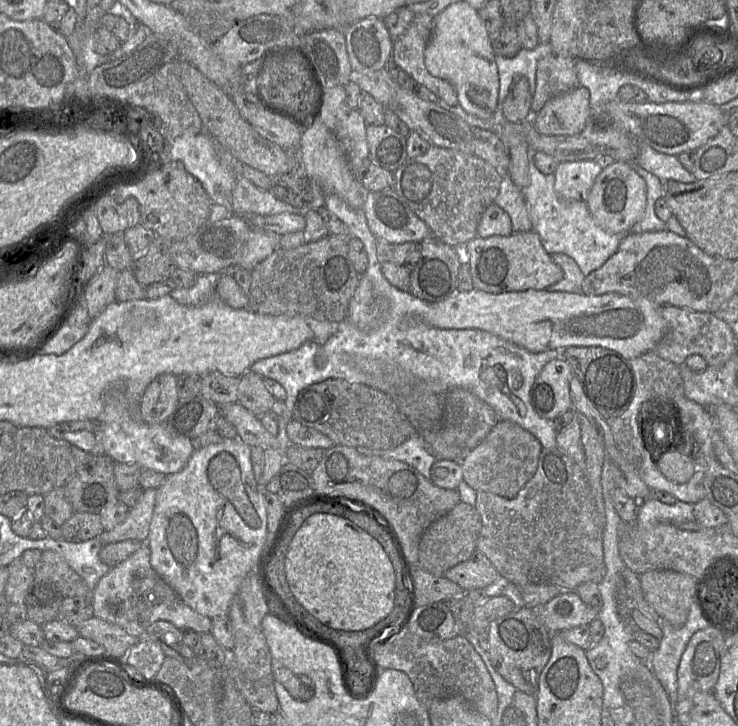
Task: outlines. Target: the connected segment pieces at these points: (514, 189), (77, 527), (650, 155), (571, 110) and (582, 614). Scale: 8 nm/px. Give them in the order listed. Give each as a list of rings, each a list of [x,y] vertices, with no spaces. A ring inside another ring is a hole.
[[[509,175],[503,177],[495,203],[510,216],[513,232],[532,230],[523,191],[514,184]]]
[[[75,512],[61,528],[62,539],[70,542],[91,540],[104,531],[100,515],[88,512]]]
[[[638,142],[638,148],[636,163],[661,181],[675,180],[682,183],[697,181],[695,176],[682,166],[677,156],[658,152],[643,142]]]
[[[579,86],[550,99],[530,120],[540,134],[572,136],[584,129],[591,113],[589,90]]]
[[[575,590],[563,591],[536,610],[550,633],[589,625],[599,614],[599,611],[584,603]]]

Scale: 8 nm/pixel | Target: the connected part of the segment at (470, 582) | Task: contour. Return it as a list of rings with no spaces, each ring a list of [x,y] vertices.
[[[478,549],[473,552],[468,560],[448,569],[444,576],[465,591],[474,588],[483,589],[502,579],[491,561]]]

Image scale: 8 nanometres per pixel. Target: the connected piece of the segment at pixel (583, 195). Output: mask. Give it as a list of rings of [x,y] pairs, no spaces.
[[[594,160],[560,162],[554,172],[555,191],[565,200],[586,202],[602,169]]]

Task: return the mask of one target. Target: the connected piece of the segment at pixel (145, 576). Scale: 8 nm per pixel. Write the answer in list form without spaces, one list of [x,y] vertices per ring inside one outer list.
[[[147,543],[129,558],[111,568],[99,580],[88,599],[94,616],[121,627],[134,637],[143,638],[147,628],[159,620],[168,621],[178,629],[192,629],[198,634],[211,631],[212,619],[189,607],[152,568],[151,550]]]

